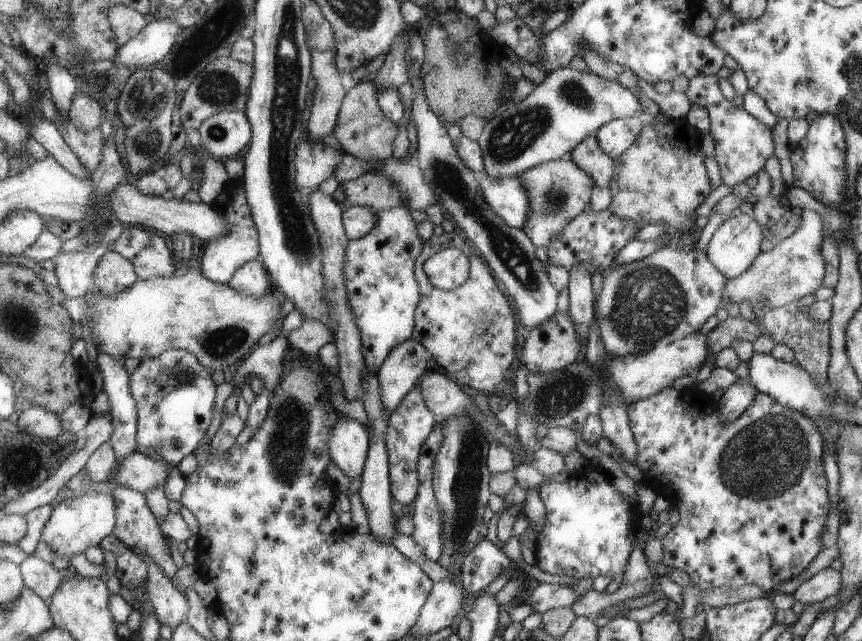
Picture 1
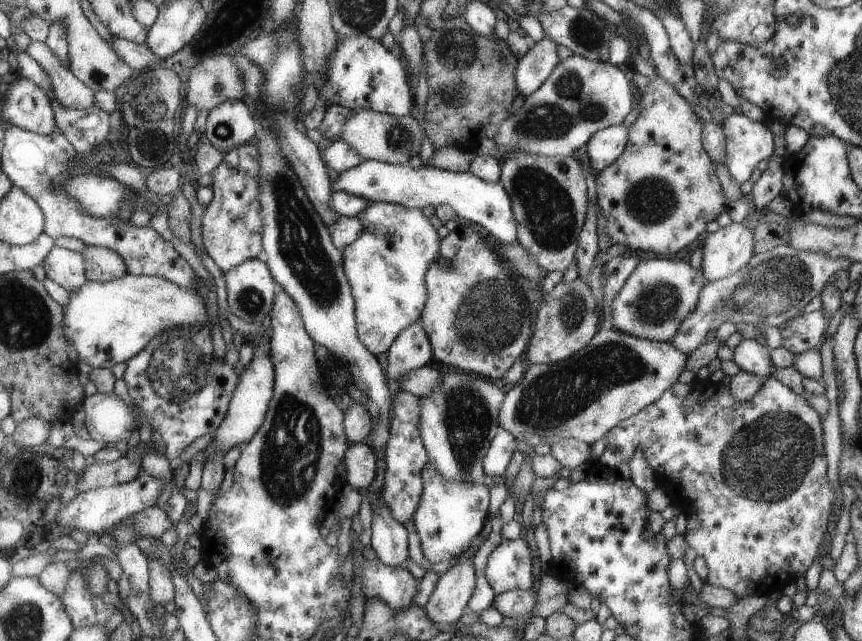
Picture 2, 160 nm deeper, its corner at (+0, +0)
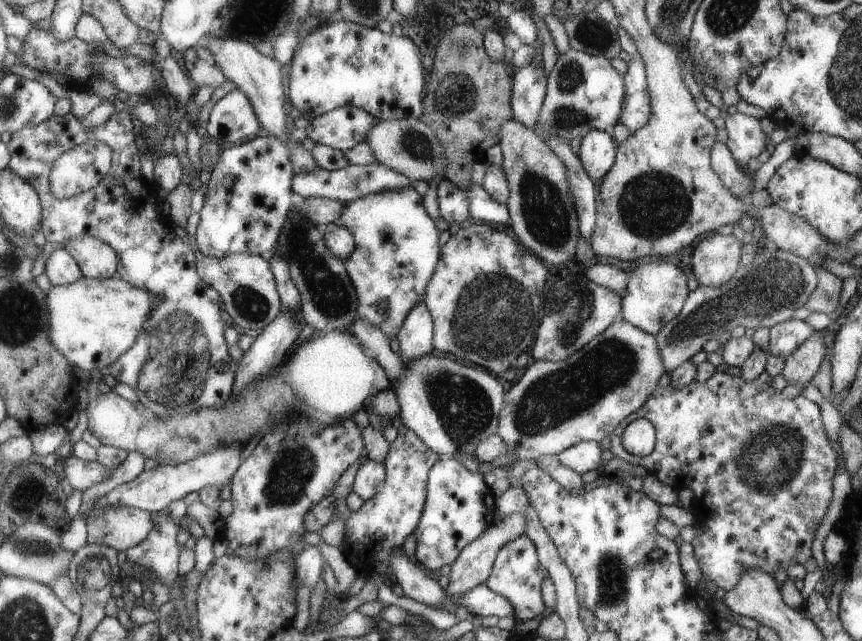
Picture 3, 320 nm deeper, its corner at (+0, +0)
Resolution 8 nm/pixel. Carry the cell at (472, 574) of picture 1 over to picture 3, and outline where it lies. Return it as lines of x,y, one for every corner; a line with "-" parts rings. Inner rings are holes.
525,534
507,542
498,551
493,564
491,564
490,575
483,584
494,591
495,594
507,598
513,606
512,617
516,620
531,620
543,614
545,606
541,602
541,582
547,577
546,568
539,563
538,556
535,556
533,540

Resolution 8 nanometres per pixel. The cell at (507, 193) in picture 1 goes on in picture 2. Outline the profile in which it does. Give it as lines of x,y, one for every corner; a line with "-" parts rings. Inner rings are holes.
363,159
357,166
348,168
330,181
332,192
345,191
369,202
395,203
409,209
422,209
424,206
446,204
455,214
473,225
487,230
489,236
502,244
515,243
517,226
511,208
510,195
499,182
486,183
469,171
452,172
422,165
414,170
408,165
394,165
371,159

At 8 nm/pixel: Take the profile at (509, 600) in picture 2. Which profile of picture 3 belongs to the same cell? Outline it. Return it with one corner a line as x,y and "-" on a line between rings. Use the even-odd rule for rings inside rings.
483,584
475,586
461,600
457,600
455,607
458,606
465,606
470,616
496,616
499,619
513,614
511,602

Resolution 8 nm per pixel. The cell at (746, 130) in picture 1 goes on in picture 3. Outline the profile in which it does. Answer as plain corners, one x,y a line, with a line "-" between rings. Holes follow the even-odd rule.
737,111
724,118
727,131
726,147
739,166
746,168
747,161
765,150
766,134
760,126
760,120
739,114

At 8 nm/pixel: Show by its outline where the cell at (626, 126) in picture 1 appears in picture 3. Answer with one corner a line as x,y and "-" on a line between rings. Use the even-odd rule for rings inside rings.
591,131
581,138
578,160
591,180
602,179
614,165
617,145
605,131

